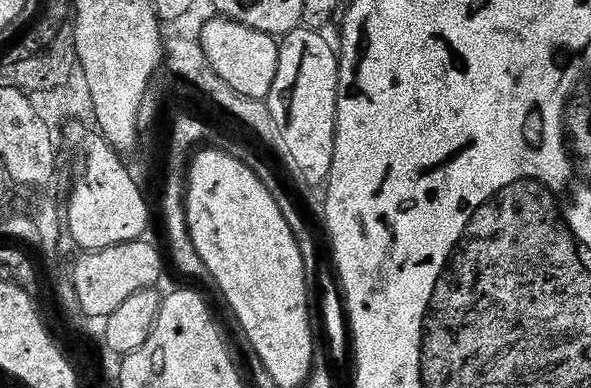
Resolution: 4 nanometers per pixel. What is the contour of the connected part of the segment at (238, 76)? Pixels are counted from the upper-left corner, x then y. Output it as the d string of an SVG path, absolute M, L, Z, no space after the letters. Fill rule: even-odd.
M212 17L201 29L198 40L205 51L206 61L218 77L222 77L244 97L267 100L270 85L274 85L274 73L278 73L279 42L273 36L250 29L233 19Z

